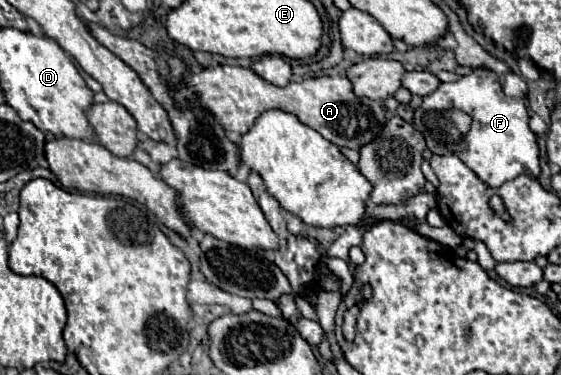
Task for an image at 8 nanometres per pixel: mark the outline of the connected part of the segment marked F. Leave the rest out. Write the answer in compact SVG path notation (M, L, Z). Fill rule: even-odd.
M477 68L475 72L459 78L457 82L439 84L439 88L423 98L423 104L413 116L415 128L423 134L427 148L433 154L455 154L465 162L481 182L489 188L503 186L507 180L529 174L539 174L539 146L535 134L529 130L527 106L521 98L509 98L501 90L501 82L495 72ZM445 110L463 110L473 116L473 126L469 134L459 134L453 124L439 124L439 116Z

